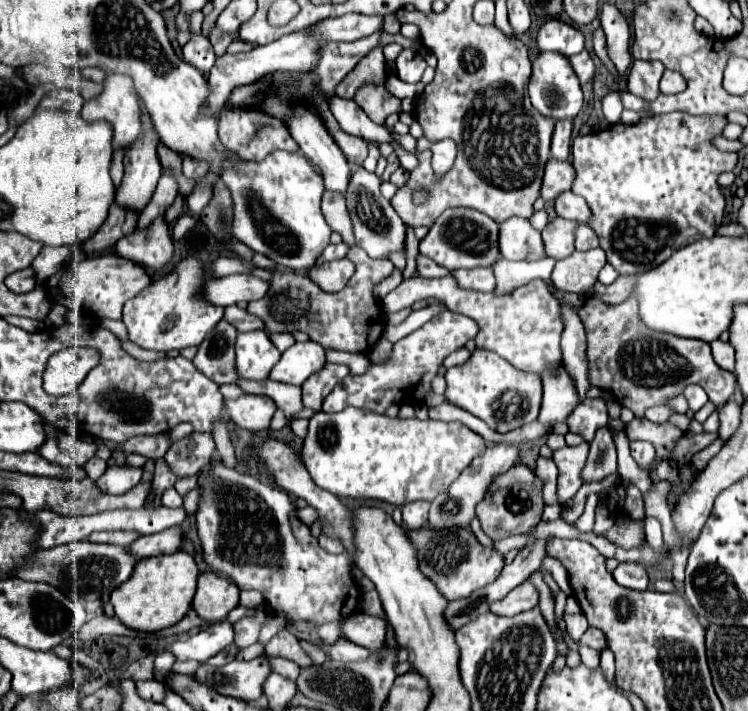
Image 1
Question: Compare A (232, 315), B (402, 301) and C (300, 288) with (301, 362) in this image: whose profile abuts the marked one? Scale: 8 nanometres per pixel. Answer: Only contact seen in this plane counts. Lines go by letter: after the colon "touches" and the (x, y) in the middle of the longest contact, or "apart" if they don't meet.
A: apart
B: apart
C: touches (317, 342)

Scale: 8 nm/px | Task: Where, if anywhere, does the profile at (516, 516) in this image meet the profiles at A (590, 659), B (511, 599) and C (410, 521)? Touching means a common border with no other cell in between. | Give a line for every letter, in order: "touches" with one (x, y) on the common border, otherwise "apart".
A: apart
B: apart
C: apart

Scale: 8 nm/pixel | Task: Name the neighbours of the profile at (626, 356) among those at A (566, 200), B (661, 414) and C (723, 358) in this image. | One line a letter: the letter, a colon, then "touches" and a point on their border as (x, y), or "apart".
A: apart
B: touches (652, 406)
C: touches (716, 362)

